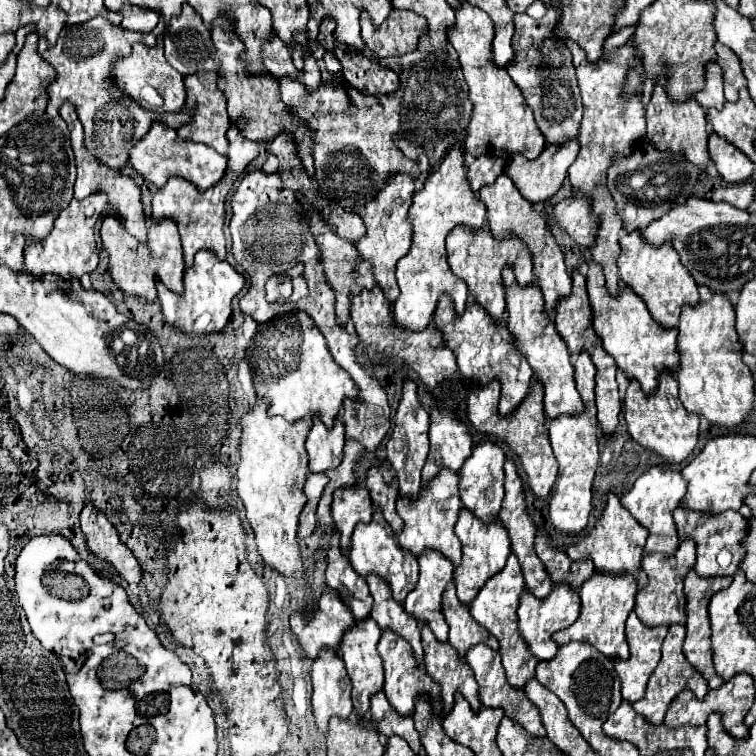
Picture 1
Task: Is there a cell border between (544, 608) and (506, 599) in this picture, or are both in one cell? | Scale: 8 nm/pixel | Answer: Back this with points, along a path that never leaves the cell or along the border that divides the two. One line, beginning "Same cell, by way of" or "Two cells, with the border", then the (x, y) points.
Two cells, with the border (525, 588), (524, 592), (520, 595), (517, 610), (518, 627), (520, 635), (528, 644), (528, 649), (539, 660)

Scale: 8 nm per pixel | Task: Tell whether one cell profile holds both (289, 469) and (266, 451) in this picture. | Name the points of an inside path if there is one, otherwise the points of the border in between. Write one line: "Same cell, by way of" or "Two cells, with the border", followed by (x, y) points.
Same cell, by way of (275, 462)

